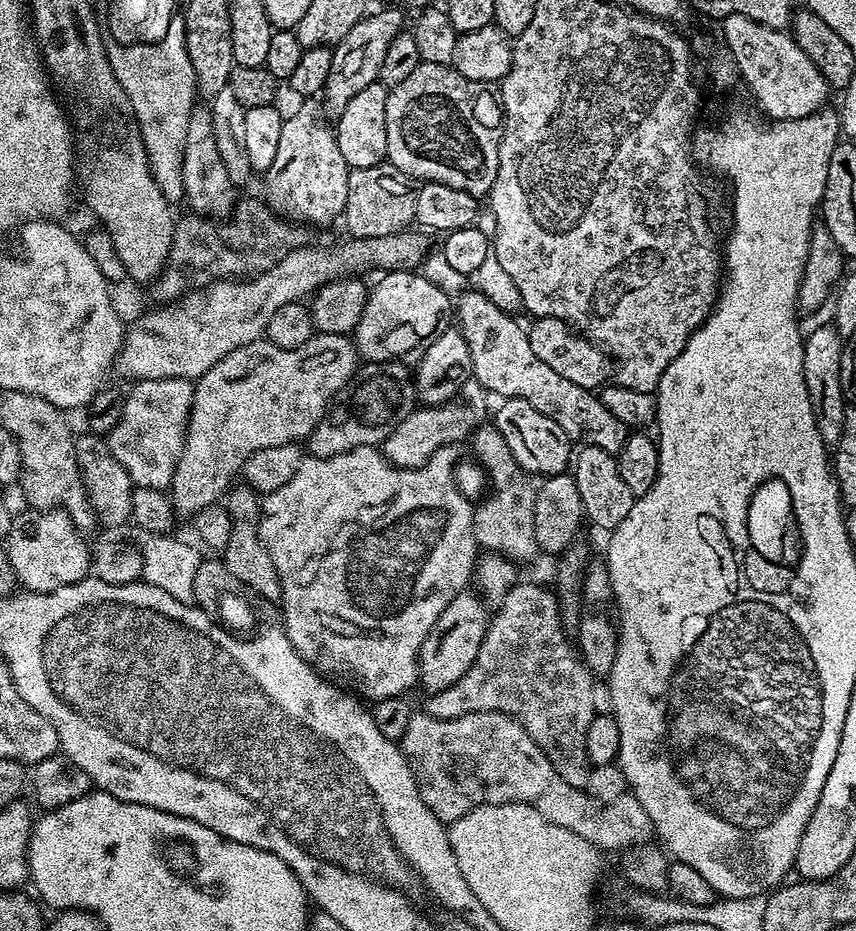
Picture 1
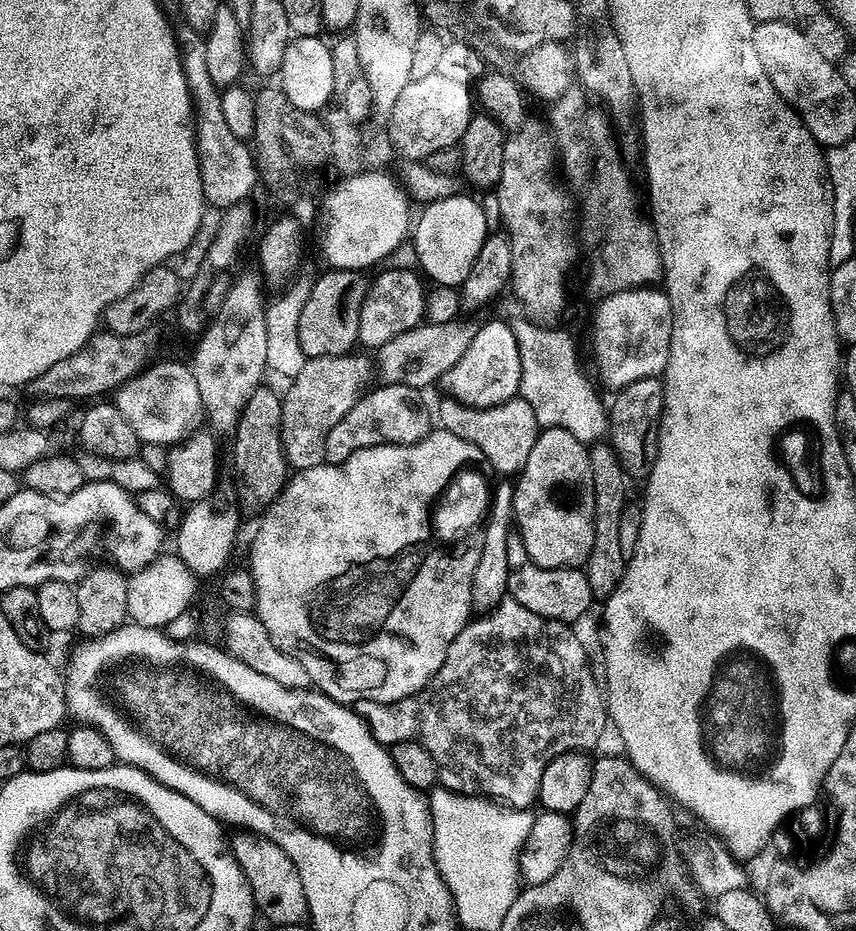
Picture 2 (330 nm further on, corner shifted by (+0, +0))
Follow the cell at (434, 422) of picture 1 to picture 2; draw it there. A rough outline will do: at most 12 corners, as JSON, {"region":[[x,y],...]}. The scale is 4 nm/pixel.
{"region":[[511,323],[480,324],[442,377],[447,395],[493,408],[520,390]]}

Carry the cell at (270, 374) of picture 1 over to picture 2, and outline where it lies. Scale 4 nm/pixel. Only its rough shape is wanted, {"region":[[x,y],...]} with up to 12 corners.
{"region":[[464,318],[390,338],[380,380],[427,389],[466,354]]}

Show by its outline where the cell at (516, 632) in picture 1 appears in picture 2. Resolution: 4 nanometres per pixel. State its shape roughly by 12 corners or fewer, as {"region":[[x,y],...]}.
{"region":[[505,598],[354,710],[439,783],[537,803],[610,728],[584,644]]}

